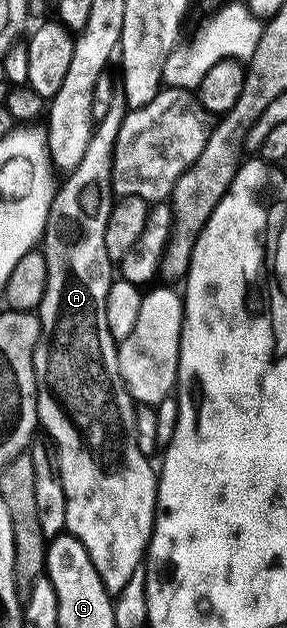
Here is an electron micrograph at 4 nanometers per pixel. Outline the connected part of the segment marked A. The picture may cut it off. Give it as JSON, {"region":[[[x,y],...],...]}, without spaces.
{"region":[[[116,92],[113,96],[113,104],[109,104],[109,113],[105,115],[105,120],[94,123],[89,140],[89,148],[85,148],[85,156],[81,156],[81,164],[77,164],[75,170],[62,179],[61,185],[56,189],[55,199],[51,201],[47,223],[43,229],[41,239],[41,249],[45,260],[47,261],[47,287],[45,296],[41,300],[38,308],[39,316],[39,346],[35,350],[35,379],[39,389],[39,426],[47,429],[50,441],[55,447],[59,457],[59,475],[61,484],[65,488],[65,520],[67,521],[66,533],[72,534],[89,552],[101,580],[105,584],[107,593],[112,596],[118,596],[129,584],[133,572],[141,569],[145,562],[145,551],[151,543],[151,530],[155,526],[155,496],[157,493],[157,470],[151,467],[152,459],[137,448],[135,439],[135,412],[136,403],[131,394],[125,388],[121,380],[119,371],[119,352],[117,343],[113,335],[109,332],[109,323],[105,320],[105,296],[109,296],[109,288],[113,281],[113,263],[109,252],[105,252],[105,224],[109,224],[109,212],[113,205],[113,191],[111,189],[111,165],[113,164],[113,152],[115,151],[115,141],[117,132],[121,128],[123,118],[127,115],[127,101],[124,100],[122,93]]]}

